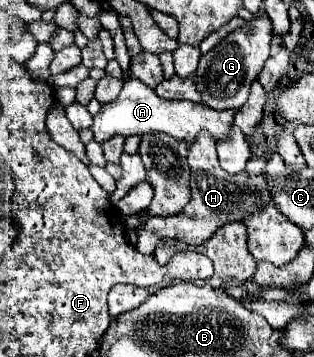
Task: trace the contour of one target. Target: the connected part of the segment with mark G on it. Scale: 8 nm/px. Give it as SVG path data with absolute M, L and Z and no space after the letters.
M268 17L250 21L248 27L236 29L224 41L220 41L212 51L200 57L196 71L196 89L202 103L212 109L238 109L246 103L250 95L250 85L262 71L266 59L270 57L272 23Z

